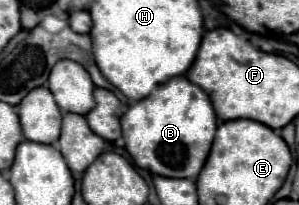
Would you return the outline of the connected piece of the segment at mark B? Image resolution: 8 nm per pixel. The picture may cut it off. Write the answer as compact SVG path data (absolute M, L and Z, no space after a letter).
M179 75L157 85L149 97L133 103L121 117L125 149L135 165L163 177L195 179L209 155L215 137L217 117L207 93Z

